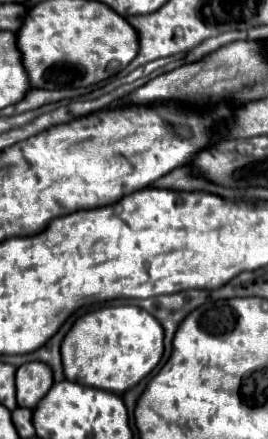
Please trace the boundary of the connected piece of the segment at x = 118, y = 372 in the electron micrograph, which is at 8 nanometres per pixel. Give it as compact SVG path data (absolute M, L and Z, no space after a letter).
M101 307L79 317L61 343L63 373L69 381L123 393L147 377L163 355L163 327L139 307Z

